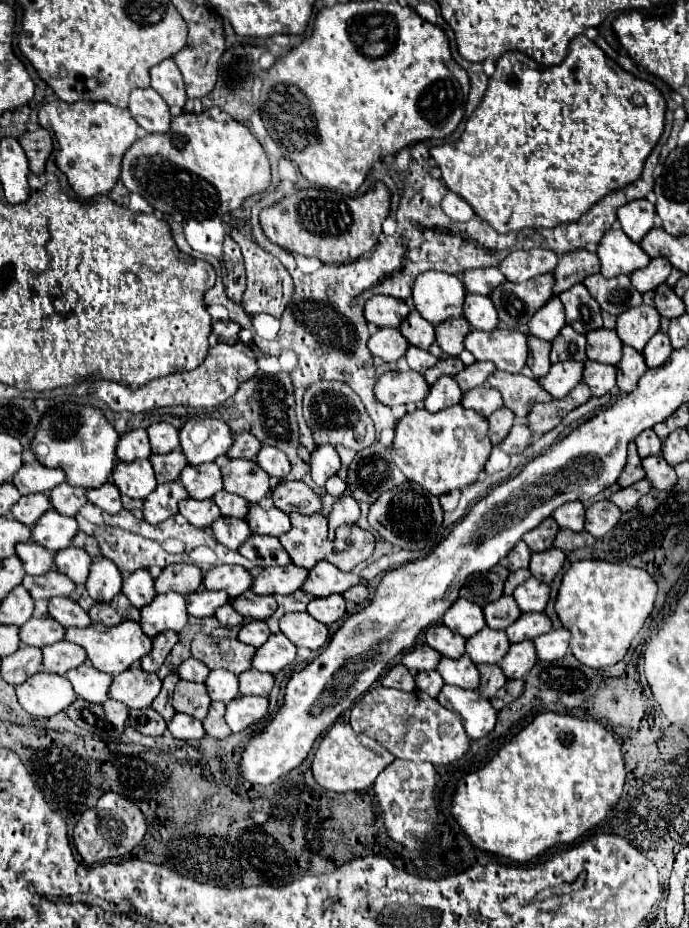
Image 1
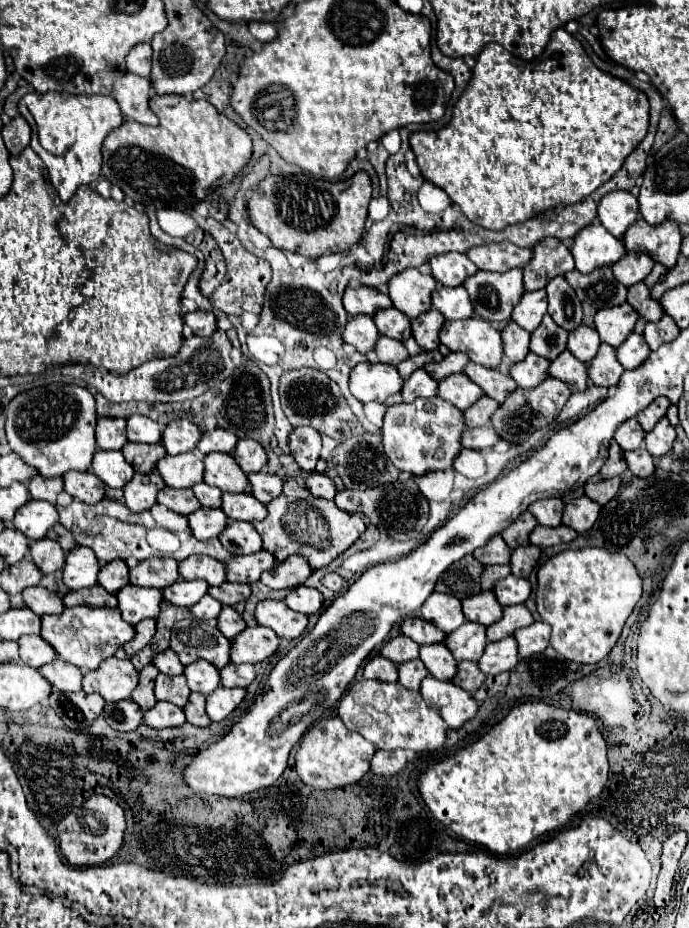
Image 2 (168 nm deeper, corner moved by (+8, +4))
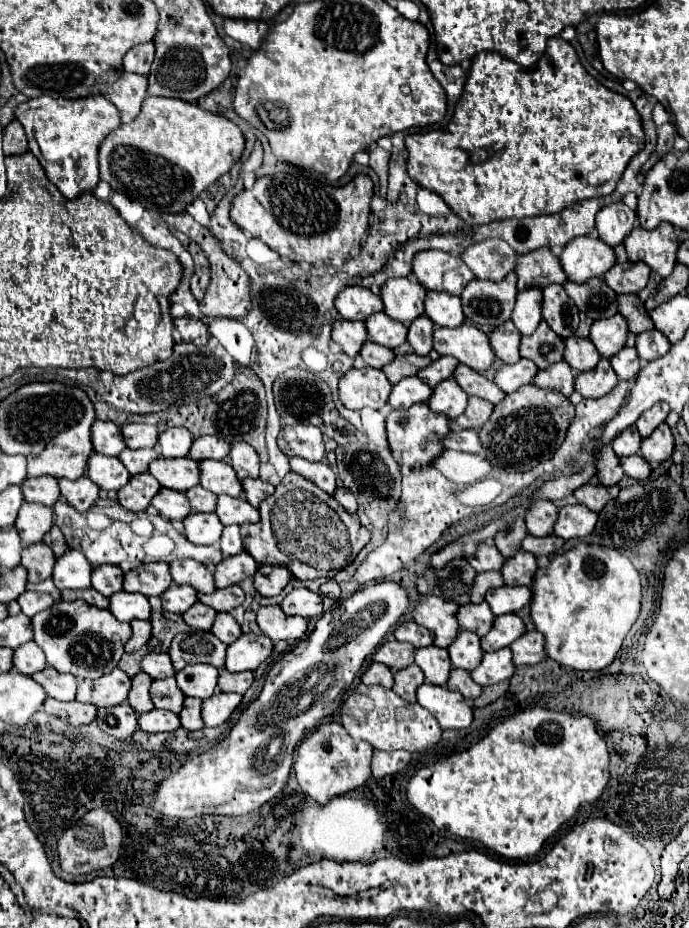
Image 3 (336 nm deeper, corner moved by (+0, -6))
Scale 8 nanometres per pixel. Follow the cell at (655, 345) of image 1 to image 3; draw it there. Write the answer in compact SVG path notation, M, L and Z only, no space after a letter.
M633 347L621 349L615 357L611 357L611 367L615 369L619 379L625 379L625 381L635 379L641 369L641 363L637 359L637 351Z

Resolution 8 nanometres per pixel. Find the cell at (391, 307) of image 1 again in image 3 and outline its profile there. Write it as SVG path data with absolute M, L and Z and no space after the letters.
M345 287L337 299L335 299L337 311L343 315L343 319L349 321L365 321L369 315L383 311L381 297L371 293L365 287Z

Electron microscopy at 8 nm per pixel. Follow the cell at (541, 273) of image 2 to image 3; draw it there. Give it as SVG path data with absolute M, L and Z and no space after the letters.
M537 249L527 255L521 255L515 273L519 277L517 281L519 291L525 291L525 287L543 289L549 283L559 283L559 285L567 283L567 275L561 267L561 261L559 257L553 255L551 249Z

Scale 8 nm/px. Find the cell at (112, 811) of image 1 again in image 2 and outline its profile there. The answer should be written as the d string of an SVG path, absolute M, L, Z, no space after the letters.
M105 795L89 797L81 807L73 809L63 821L57 825L59 833L59 849L65 855L67 863L73 867L87 867L107 863L121 847L125 833L125 815L119 803L111 801Z

